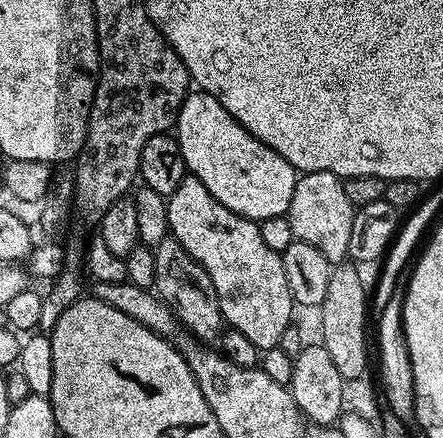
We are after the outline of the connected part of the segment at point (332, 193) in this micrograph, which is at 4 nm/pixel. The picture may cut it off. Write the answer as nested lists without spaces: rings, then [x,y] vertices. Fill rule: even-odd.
[[[309,171],[295,180],[293,201],[289,201],[286,217],[293,225],[298,242],[313,245],[330,263],[339,265],[348,258],[349,232],[353,230],[353,217],[357,208],[345,197],[343,179],[328,171]]]

